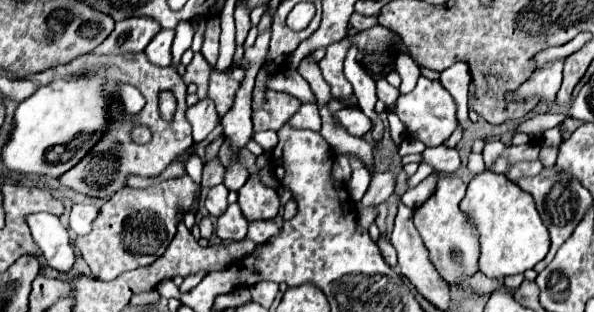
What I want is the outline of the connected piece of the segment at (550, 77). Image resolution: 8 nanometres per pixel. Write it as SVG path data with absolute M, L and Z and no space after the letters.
M554 59L554 61L544 63L512 95L518 95L518 97L538 95L540 99L554 101L556 93L560 89L560 83L562 83L562 65L564 65L564 59Z

